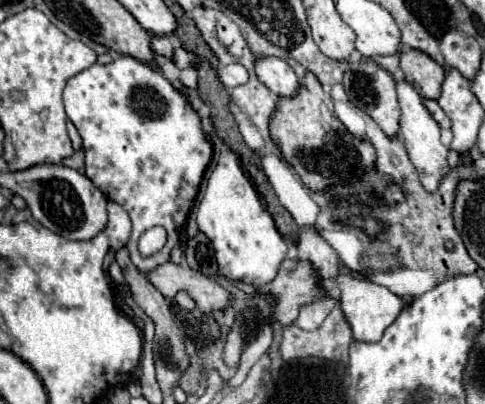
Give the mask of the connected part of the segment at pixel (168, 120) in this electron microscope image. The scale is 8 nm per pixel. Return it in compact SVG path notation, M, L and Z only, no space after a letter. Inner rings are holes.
M122 55L108 65L94 63L92 67L74 75L66 83L64 105L68 119L76 125L84 143L88 179L96 183L96 187L104 193L106 199L122 205L132 219L132 235L128 239L128 249L134 265L142 273L148 273L158 265L170 261L170 249L180 239L180 229L186 223L186 215L196 197L204 169L212 159L212 145L208 143L200 125L200 117L190 107L188 99L178 93L158 69L152 69L134 57ZM156 225L166 229L166 245L158 253L142 257L138 251L138 237L146 229Z

